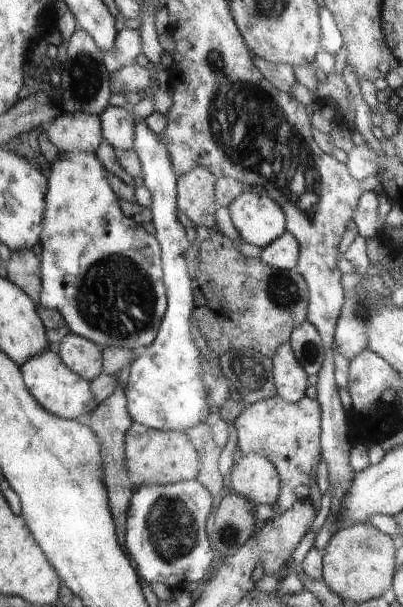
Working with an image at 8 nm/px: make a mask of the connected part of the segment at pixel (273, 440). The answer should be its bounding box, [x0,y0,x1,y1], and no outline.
[233,395,321,519]

